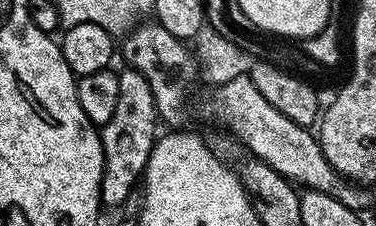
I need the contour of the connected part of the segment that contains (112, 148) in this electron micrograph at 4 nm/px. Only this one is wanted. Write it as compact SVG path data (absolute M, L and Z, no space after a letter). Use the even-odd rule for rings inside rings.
M130 68L120 69L118 75L119 115L117 125L108 124L102 127L101 130L103 139L103 183L99 193L104 207L115 206L115 208L122 207L123 201L130 196L132 190L140 185L147 164L152 161L153 151L157 146L157 138L147 134L154 128L156 119L152 117L155 114L153 92L148 88L145 76L141 76ZM118 126L127 134L119 134Z

